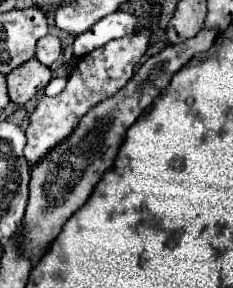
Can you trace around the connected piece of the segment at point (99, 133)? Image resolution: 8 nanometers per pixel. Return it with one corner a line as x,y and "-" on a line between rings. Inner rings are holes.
201,29
193,39
187,39
179,45
169,45
161,53
147,59
141,65
141,69
133,75
133,79
117,95
95,105
81,119
75,133
31,169
29,203
27,203
21,231
23,231
23,251
25,255
31,257
33,263
39,261
41,251
45,251
51,245
51,241
59,235
65,221
89,199
101,175
113,167
113,161
117,157
119,145
123,143
127,129
149,109
149,105
169,85
171,77
195,53
209,51
209,47
215,43
215,37
217,37
215,31

